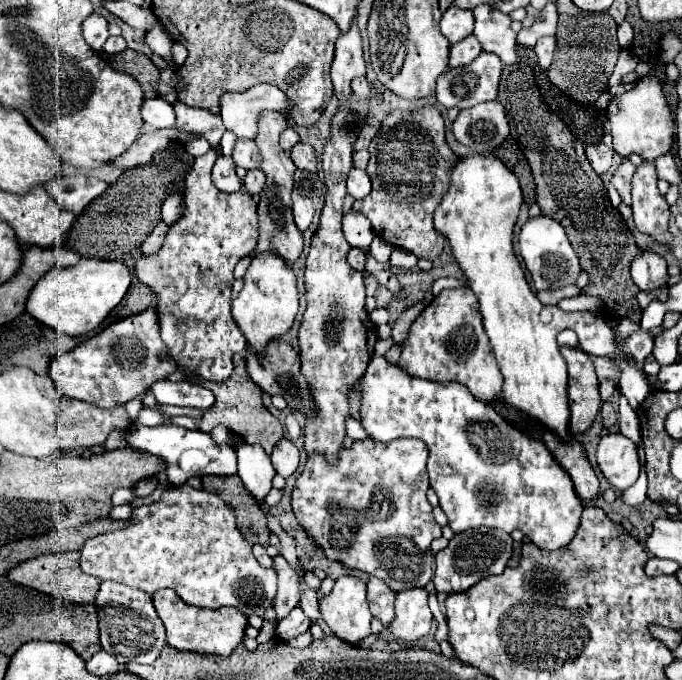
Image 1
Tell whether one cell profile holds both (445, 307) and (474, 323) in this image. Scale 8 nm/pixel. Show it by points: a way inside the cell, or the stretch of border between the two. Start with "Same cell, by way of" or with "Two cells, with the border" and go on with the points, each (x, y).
Same cell, by way of (459, 307)

